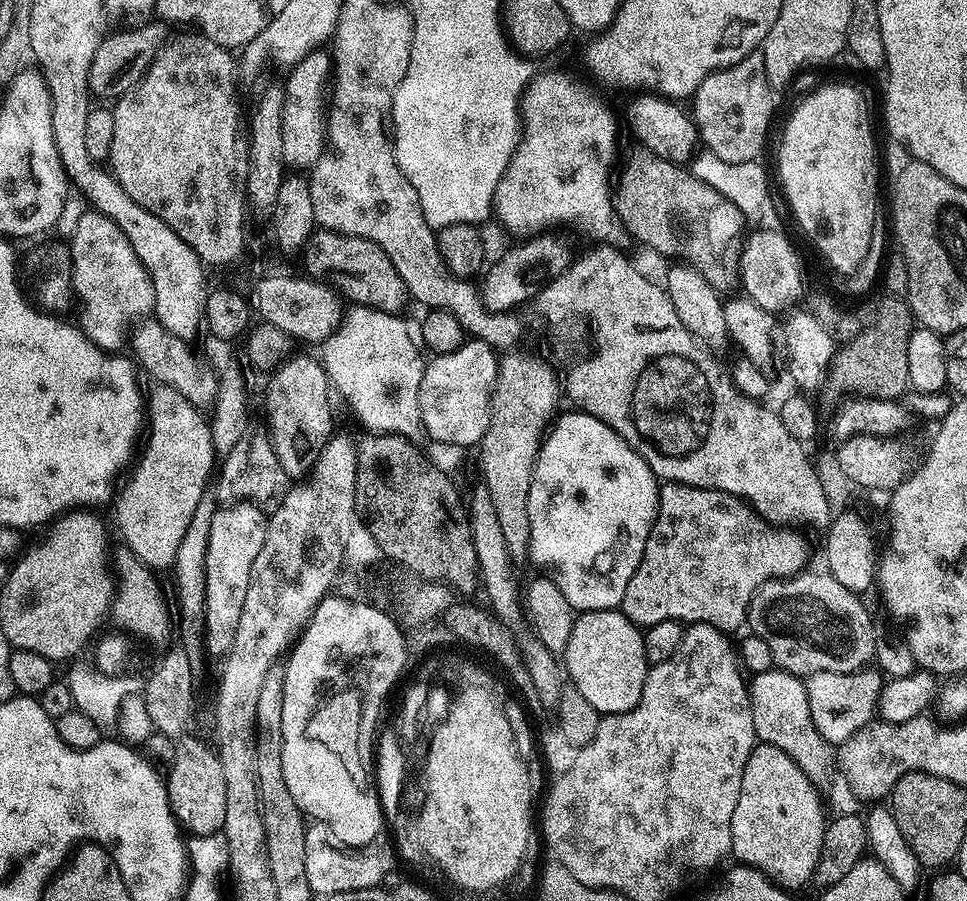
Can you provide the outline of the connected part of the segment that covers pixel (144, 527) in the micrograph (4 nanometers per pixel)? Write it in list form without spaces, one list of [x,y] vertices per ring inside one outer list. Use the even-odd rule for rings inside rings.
[[[157,383],[152,387],[146,398],[144,449],[142,444],[127,473],[128,481],[121,483],[115,493],[114,505],[120,536],[136,555],[133,557],[144,567],[158,570],[175,565],[178,546],[190,527],[190,520],[213,483],[218,453],[209,421],[203,418],[201,409],[170,385]]]

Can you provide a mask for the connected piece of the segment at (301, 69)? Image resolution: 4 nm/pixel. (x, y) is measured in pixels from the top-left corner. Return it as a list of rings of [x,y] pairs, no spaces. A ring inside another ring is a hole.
[[[317,50],[315,52],[307,52],[306,55],[298,61],[298,63],[291,65],[290,71],[292,72],[288,76],[288,81],[283,81],[282,87],[284,89],[284,109],[282,110],[282,154],[284,155],[285,165],[292,166],[294,164],[295,169],[298,170],[308,170],[313,166],[321,163],[325,159],[326,156],[326,145],[330,140],[330,81],[334,76],[334,60],[331,55],[328,56],[324,53],[324,50]]]

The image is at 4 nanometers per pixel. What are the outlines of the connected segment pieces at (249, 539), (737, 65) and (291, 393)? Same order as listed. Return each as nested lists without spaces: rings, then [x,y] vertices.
[[[252,504],[233,505],[221,509],[210,522],[210,546],[206,546],[206,610],[204,611],[203,647],[206,652],[218,658],[228,655],[234,646],[234,636],[238,634],[238,622],[242,619],[242,605],[246,603],[246,586],[250,586],[250,570],[262,542],[266,542],[268,516],[265,509]]]
[[[763,51],[751,52],[749,56],[743,56],[728,68],[719,68],[718,71],[711,72],[698,86],[695,96],[690,100],[692,104],[690,116],[695,123],[699,143],[723,162],[759,161],[760,151],[763,150],[764,143],[768,140],[768,127],[772,124],[772,96],[774,96],[774,90],[768,85],[766,78]]]
[[[292,354],[289,355],[288,359],[275,372],[271,373],[269,380],[272,381],[269,382],[268,393],[264,396],[264,408],[268,411],[268,429],[266,429],[266,432],[272,441],[272,448],[278,454],[278,462],[289,478],[307,477],[308,473],[312,471],[312,467],[318,462],[318,458],[322,454],[326,442],[334,435],[334,427],[332,428],[332,400],[328,397],[328,392],[330,393],[330,381],[326,373],[324,373],[324,365],[317,357],[315,360],[312,356],[296,356],[296,354]]]

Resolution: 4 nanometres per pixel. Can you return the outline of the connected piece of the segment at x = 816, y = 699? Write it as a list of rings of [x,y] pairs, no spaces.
[[[865,666],[859,672],[815,672],[804,680],[804,689],[810,702],[810,718],[818,726],[818,734],[834,746],[848,741],[867,724],[873,723],[880,706],[880,692],[886,680],[879,671]]]

